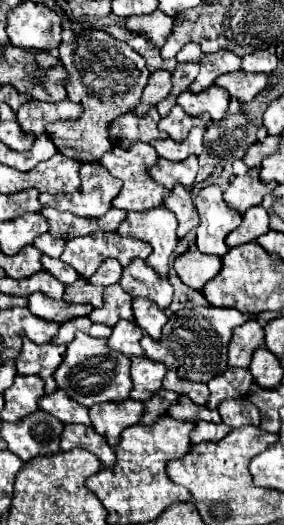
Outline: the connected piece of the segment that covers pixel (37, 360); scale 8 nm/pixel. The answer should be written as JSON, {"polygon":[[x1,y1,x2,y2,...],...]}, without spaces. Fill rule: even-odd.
{"polygon":[[24,337,22,351,16,359,16,367,20,375,38,375,44,381,46,395,54,393,58,389,54,381,54,371,64,361,66,347,64,345,36,345]]}

